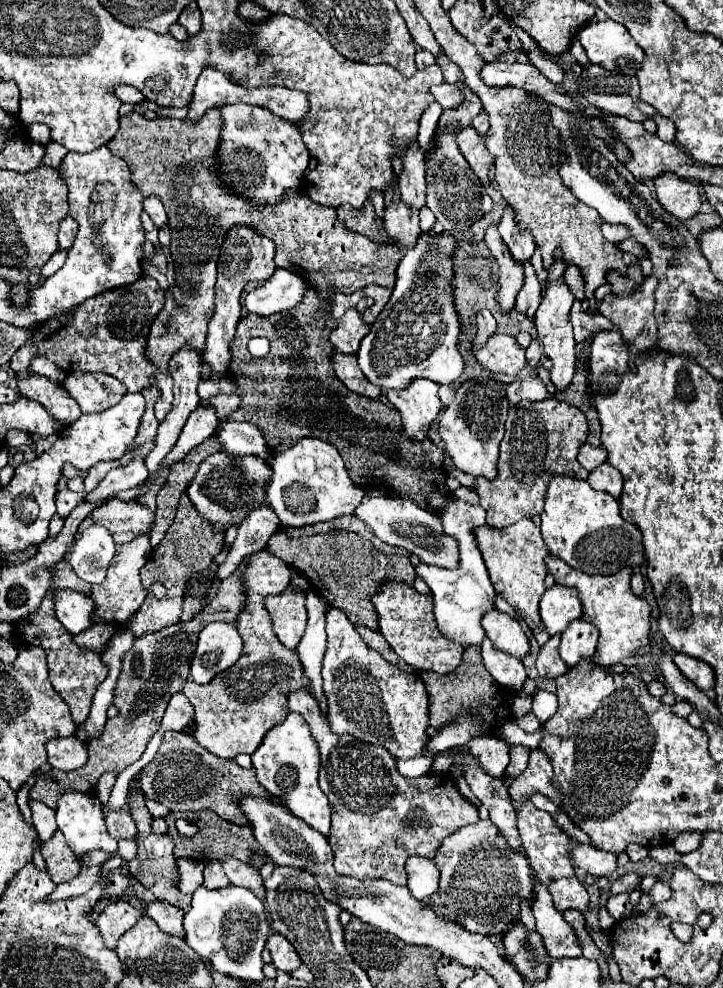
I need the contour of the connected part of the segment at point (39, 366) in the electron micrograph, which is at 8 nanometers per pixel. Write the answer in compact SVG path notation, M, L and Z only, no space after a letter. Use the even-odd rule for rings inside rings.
M34 358L32 364L30 364L30 370L32 374L42 374L42 376L50 376L54 382L62 384L62 378L66 376L66 372L62 368L58 368L56 364L52 364L50 360L46 358Z

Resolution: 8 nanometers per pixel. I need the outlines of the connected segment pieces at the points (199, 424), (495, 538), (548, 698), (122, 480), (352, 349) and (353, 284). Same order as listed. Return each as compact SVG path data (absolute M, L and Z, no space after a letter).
M198 406L186 420L182 434L174 446L174 450L166 456L166 462L162 464L174 464L178 462L182 456L186 456L194 446L202 444L208 436L214 434L218 426L218 418L216 418L216 410L214 406Z
M520 520L520 522L516 522L510 528L490 528L488 524L484 524L484 526L478 526L474 530L474 538L476 538L478 550L480 550L482 558L484 558L484 564L488 568L488 574L492 578L492 584L494 584L496 592L532 628L534 638L538 640L538 644L540 646L546 644L550 634L542 626L538 602L540 602L542 594L546 592L544 578L548 576L546 558L550 556L550 552L546 550L546 546L542 542L540 528L532 520Z
M540 690L534 700L532 700L532 712L540 718L540 722L544 724L548 718L554 716L558 708L558 702L556 702L556 694L550 694L550 692L544 692Z
M152 442L142 444L136 450L136 456L134 456L134 460L128 466L110 470L106 474L106 478L96 486L96 490L92 490L84 500L90 502L90 504L100 504L100 502L104 502L110 496L116 496L116 494L120 494L124 490L140 486L148 478L146 466L142 466L142 456L146 456L146 450L150 450L150 446L154 446L154 444Z
M348 310L338 322L336 330L330 334L330 342L342 354L356 354L358 344L368 334L368 330L370 326L360 320L360 314L356 310Z
M218 108L206 110L198 122L172 118L148 120L132 112L120 118L120 130L116 138L108 142L110 152L128 164L130 178L142 194L156 194L162 200L172 228L170 252L176 268L176 284L168 288L166 304L146 338L146 358L158 370L168 370L170 356L184 344L190 344L198 352L204 350L206 326L214 312L216 252L226 240L226 232L234 226L252 226L258 234L274 240L276 266L300 274L324 300L326 306L316 312L316 318L324 318L332 312L328 298L334 298L336 292L352 294L368 284L392 288L394 270L402 258L402 252L394 248L396 242L384 230L384 222L376 216L370 202L360 210L349 204L334 210L312 202L300 190L286 190L278 204L260 206L252 204L246 196L234 194L234 188L226 188L226 184L218 180L216 154L220 148L220 132L222 118Z

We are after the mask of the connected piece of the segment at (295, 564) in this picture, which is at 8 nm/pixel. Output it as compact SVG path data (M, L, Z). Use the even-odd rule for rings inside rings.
M330 530L326 534L288 538L282 532L276 532L266 546L268 552L276 554L288 566L304 572L308 576L310 588L322 596L330 606L340 608L354 626L366 626L370 630L378 628L378 614L374 610L372 598L390 582L404 582L414 586L414 566L408 556L386 556L374 548L372 542L366 542L354 532Z

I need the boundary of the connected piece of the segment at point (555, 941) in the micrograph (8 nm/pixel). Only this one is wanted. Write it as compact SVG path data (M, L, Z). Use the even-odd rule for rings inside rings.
M530 868L532 882L534 882L534 918L536 918L536 930L542 934L546 950L552 958L564 958L564 956L580 956L582 948L578 944L576 930L572 924L564 920L564 916L554 908L552 896L544 884L540 884L536 870Z

